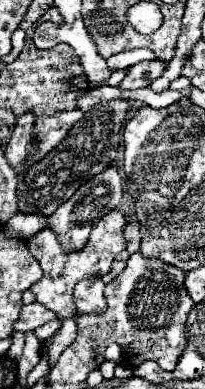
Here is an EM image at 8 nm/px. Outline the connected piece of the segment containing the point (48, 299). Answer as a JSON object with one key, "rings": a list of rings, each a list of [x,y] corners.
{"rings":[[[110,211],[104,219],[100,219],[96,223],[96,227],[90,233],[88,243],[80,251],[64,251],[62,245],[56,239],[56,233],[52,229],[42,229],[34,237],[30,237],[28,239],[28,249],[42,263],[42,271],[44,271],[44,277],[30,287],[30,291],[36,295],[36,301],[42,303],[42,305],[46,305],[48,309],[52,309],[62,319],[74,315],[76,313],[74,299],[72,299],[74,285],[78,281],[82,281],[82,279],[102,277],[104,273],[110,271],[110,265],[112,265],[114,257],[122,249],[126,249],[124,227],[126,227],[124,215],[120,211]]]}

